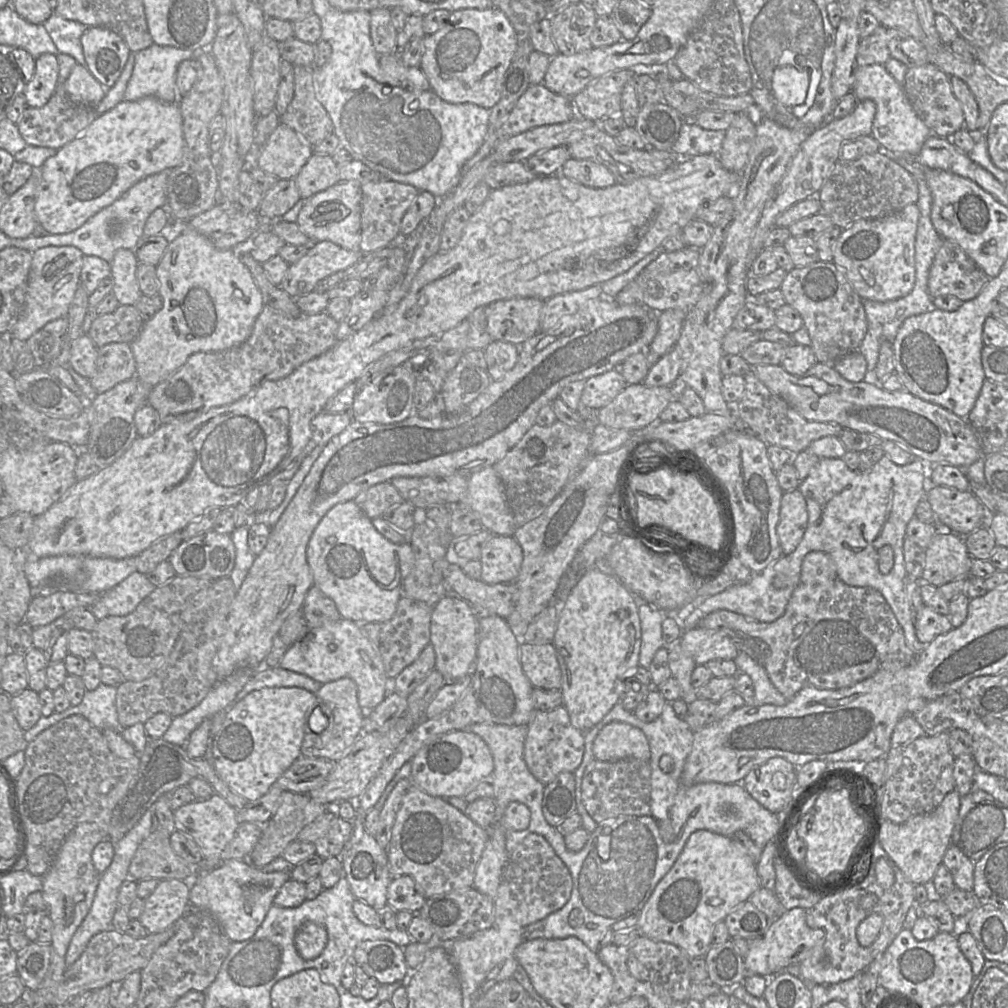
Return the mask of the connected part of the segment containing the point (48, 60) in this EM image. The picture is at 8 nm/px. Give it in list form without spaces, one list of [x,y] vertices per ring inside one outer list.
[[[44,53],[35,59],[35,72],[27,83],[23,95],[28,107],[42,107],[53,95],[59,77],[56,55]]]

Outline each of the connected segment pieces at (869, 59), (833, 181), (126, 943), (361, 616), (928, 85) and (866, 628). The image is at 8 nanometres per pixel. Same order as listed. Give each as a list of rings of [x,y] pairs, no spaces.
[[[879,26],[871,35],[859,42],[856,66],[884,64],[891,56],[888,47],[889,31],[885,26]]]
[[[884,150],[867,154],[856,160],[839,160],[818,194],[821,203],[820,213],[828,216],[835,226],[845,229],[860,219],[877,219],[901,211],[909,204],[915,204],[919,198],[916,179],[896,160],[888,157]]]
[[[177,920],[165,930],[134,938],[115,929],[100,932],[88,942],[81,956],[69,966],[62,981],[54,988],[31,991],[26,989],[22,995],[29,1007],[35,1002],[44,1002],[47,1006],[61,1007],[72,997],[86,991],[97,991],[109,985],[118,985],[129,974],[147,966],[153,954],[177,932]]]
[[[354,501],[332,507],[311,536],[307,547],[307,561],[314,585],[334,601],[342,618],[352,622],[386,622],[394,616],[402,598],[402,583],[414,565],[410,544],[395,544],[381,535]]]
[[[930,62],[910,66],[901,84],[913,109],[933,135],[948,138],[964,128],[965,117],[961,103],[952,92],[950,76],[940,68]]]
[[[819,551],[804,557],[799,583],[784,614],[776,621],[758,622],[731,611],[718,610],[704,617],[698,626],[726,633],[739,652],[749,655],[766,670],[774,687],[787,700],[806,687],[823,690],[851,687],[879,669],[898,670],[912,663],[916,657],[906,645],[903,630],[881,593],[871,587],[854,587],[842,582],[833,560]]]

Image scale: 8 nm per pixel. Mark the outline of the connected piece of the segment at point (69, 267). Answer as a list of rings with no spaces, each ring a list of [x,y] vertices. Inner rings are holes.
[[[46,246],[32,252],[24,309],[11,332],[26,341],[47,323],[67,316],[75,293],[80,286],[84,254],[74,246]]]

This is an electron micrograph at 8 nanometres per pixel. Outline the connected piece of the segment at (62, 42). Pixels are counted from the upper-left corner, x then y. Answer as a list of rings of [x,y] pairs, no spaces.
[[[53,13],[43,26],[60,53],[70,55],[78,64],[85,66],[81,36],[88,26],[65,19],[56,13]]]

